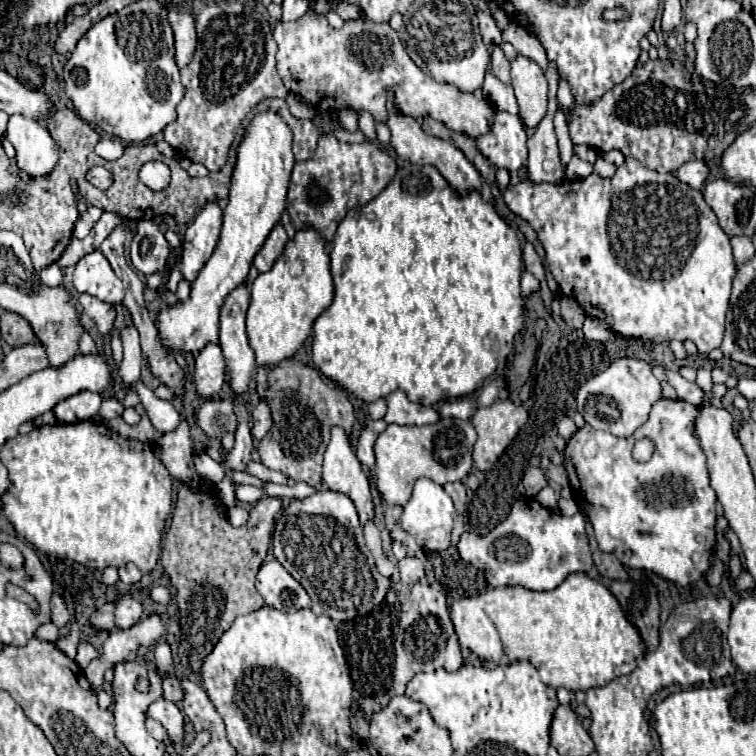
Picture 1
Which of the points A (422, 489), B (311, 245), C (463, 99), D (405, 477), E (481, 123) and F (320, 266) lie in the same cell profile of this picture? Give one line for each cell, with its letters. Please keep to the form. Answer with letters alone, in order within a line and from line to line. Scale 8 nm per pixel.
A
B F
C E
D

